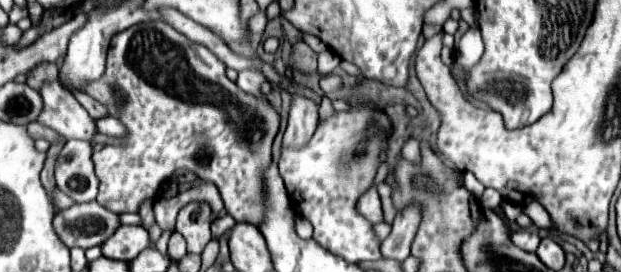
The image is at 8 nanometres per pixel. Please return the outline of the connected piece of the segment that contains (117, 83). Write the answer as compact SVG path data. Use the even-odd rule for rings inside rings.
M168 23L134 25L112 39L104 75L86 83L84 93L106 105L108 115L116 117L126 127L126 135L122 137L124 145L106 145L92 155L96 175L100 179L100 205L118 215L138 213L140 203L154 199L176 171L188 169L218 187L226 211L236 221L260 225L264 211L262 171L272 159L270 147L278 131L280 117L268 101L264 103L262 99L240 91L236 83L226 77L224 63L220 63L206 47L186 39Z

